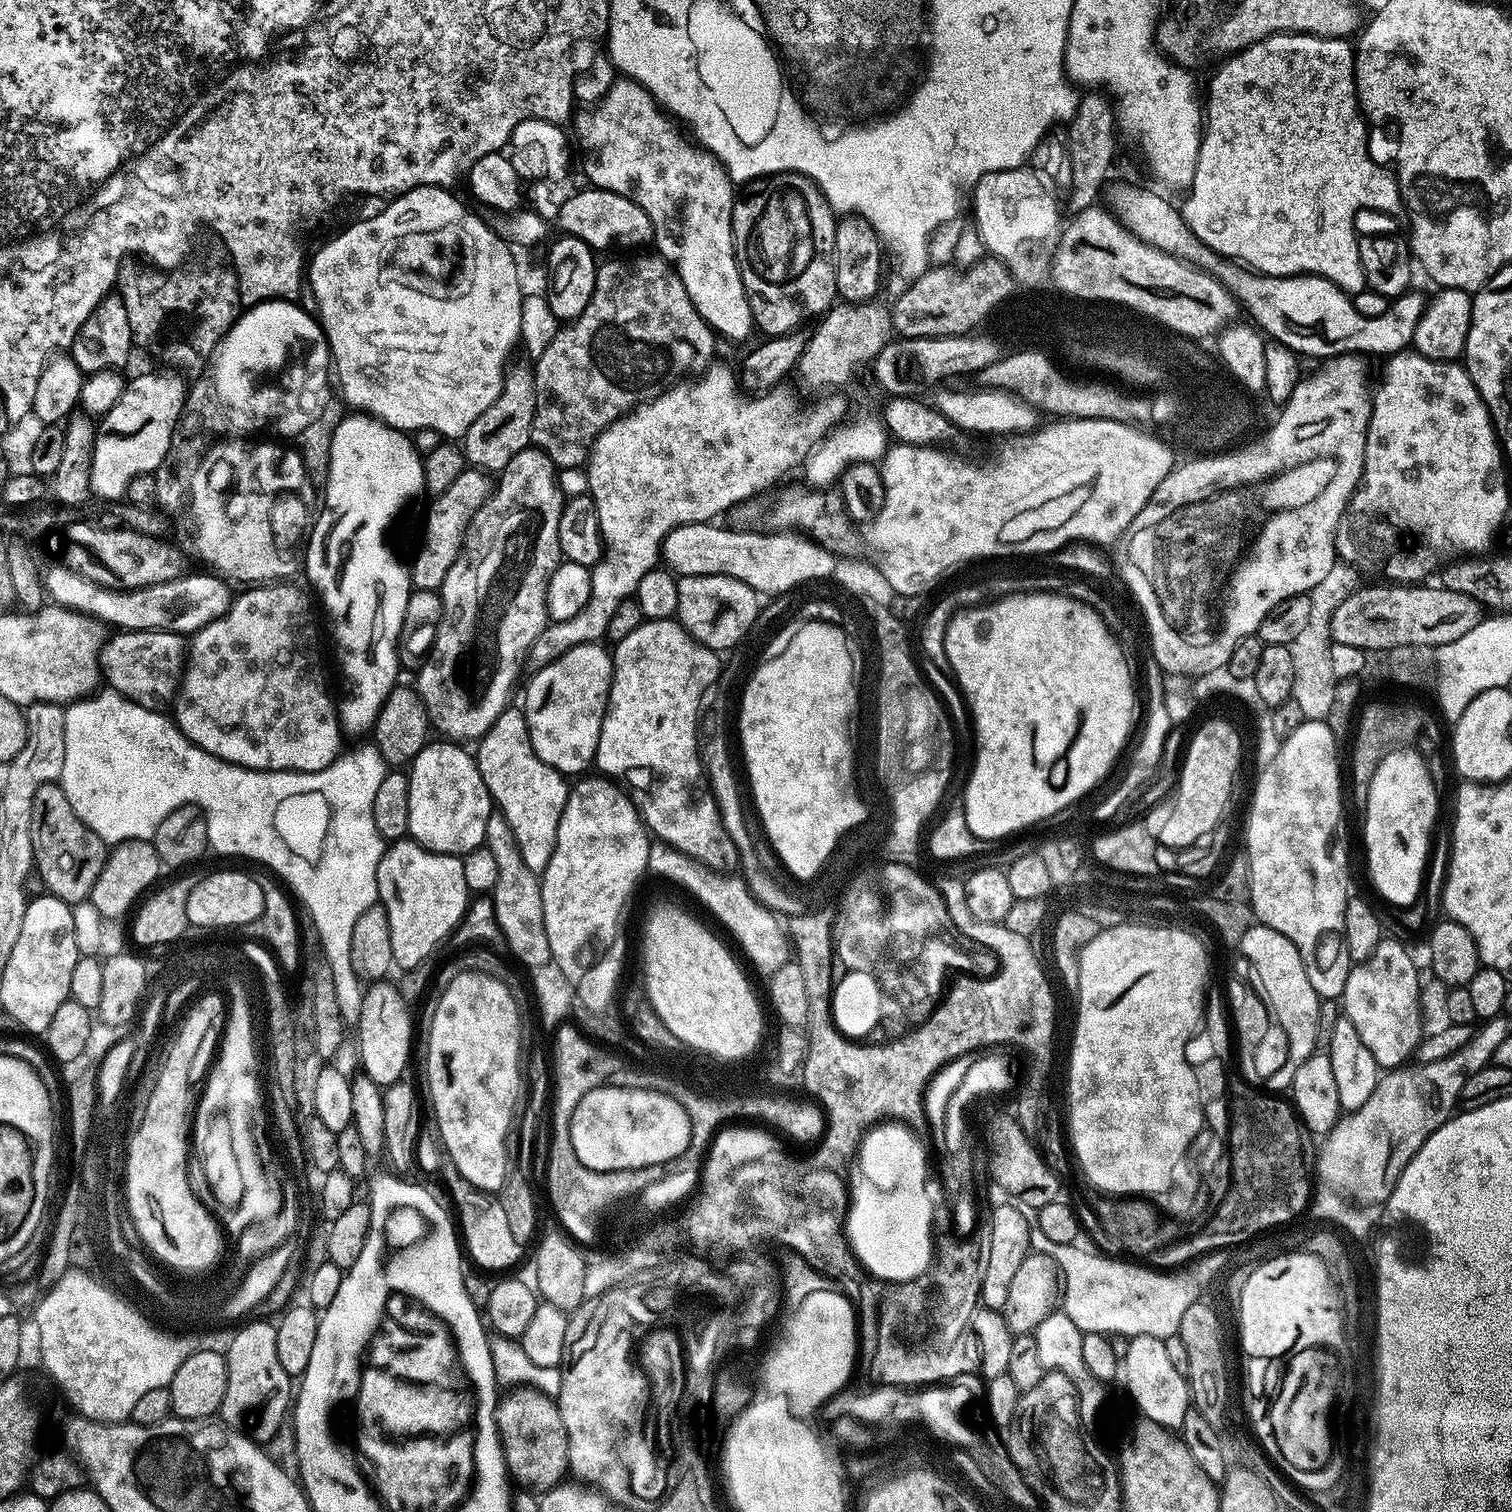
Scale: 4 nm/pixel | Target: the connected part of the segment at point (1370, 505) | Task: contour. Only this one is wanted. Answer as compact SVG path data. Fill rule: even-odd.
M1405 350L1387 357L1385 364L1388 365L1384 368L1384 377L1381 378L1376 393L1373 396L1371 393L1370 396L1368 427L1364 431L1364 473L1361 474L1360 482L1348 502L1346 523L1336 530L1336 550L1343 563L1352 565L1361 573L1381 572L1385 581L1395 582L1397 585L1419 585L1427 581L1427 576L1438 571L1440 567L1443 569L1461 558L1476 558L1487 553L1484 551L1495 542L1496 531L1503 526L1504 519L1508 516L1508 472L1504 469L1506 457L1488 407L1478 394L1463 363L1431 360L1418 351Z

